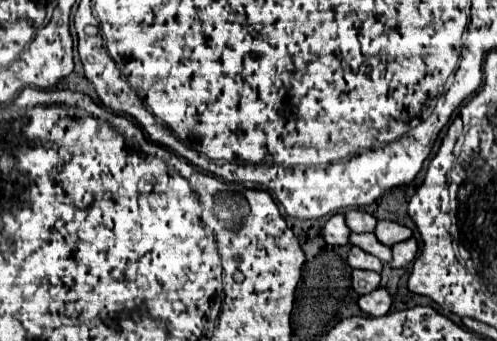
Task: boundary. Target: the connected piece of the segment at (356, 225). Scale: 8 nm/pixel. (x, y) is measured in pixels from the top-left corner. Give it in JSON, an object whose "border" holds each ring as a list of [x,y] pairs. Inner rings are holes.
{"border":[[[347,210],[345,212],[345,222],[351,232],[373,232],[377,218],[363,212],[363,210]]]}

